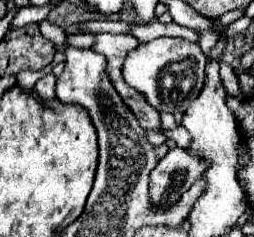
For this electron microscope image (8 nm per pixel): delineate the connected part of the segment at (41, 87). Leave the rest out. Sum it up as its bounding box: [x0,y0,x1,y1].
[34,72,56,100]

